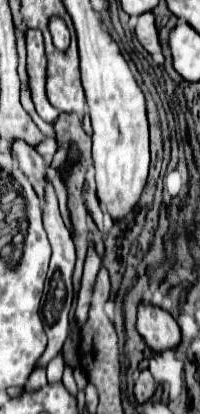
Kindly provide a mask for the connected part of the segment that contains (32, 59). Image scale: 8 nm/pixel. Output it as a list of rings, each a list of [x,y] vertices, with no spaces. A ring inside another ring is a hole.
[[[27,30],[27,72],[29,72],[29,88],[31,88],[31,98],[35,104],[37,114],[47,122],[53,124],[59,116],[57,110],[49,104],[45,96],[45,50],[43,50],[43,36],[41,30]]]

